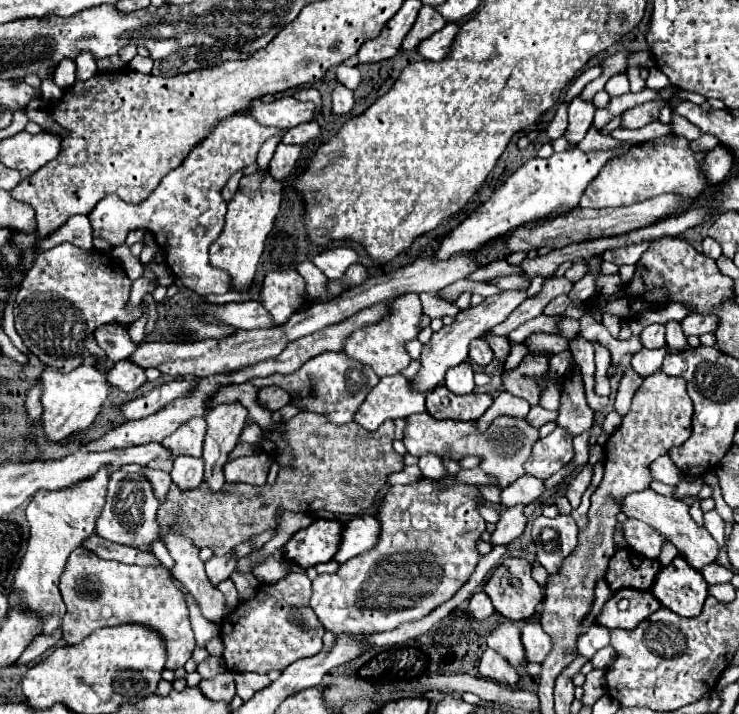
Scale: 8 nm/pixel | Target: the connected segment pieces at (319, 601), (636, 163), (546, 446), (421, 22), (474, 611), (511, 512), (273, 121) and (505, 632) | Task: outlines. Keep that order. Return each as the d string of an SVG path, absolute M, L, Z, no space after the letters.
M422 477L412 485L392 485L376 513L380 523L378 545L374 545L368 553L342 563L336 573L318 575L312 581L310 607L322 621L324 629L334 635L382 633L396 629L406 621L422 619L440 603L448 601L470 579L482 557L476 549L480 535L486 531L486 521L478 513L480 505L484 505L480 489L466 483L440 487L438 479Z
M664 135L660 139L634 145L630 153L616 157L614 161L610 161L610 165L606 165L606 169L602 169L602 173L598 173L598 177L582 195L580 207L626 207L664 193L698 197L708 187L708 181L700 171L704 155L706 153L694 153L688 147L688 141L678 135Z
M556 427L548 437L534 443L532 455L526 461L526 473L538 479L548 479L556 471L560 471L572 457L574 449L570 433L562 427Z
M422 5L422 9L420 9L420 13L418 13L418 19L416 19L414 27L410 29L408 37L404 39L402 49L406 49L406 51L416 51L418 45L420 45L426 37L434 35L434 33L440 31L444 25L446 25L444 17L442 17L434 7Z
M478 591L478 593L474 593L470 597L470 601L468 601L468 613L476 621L484 621L484 619L488 619L494 613L492 601L488 599L488 595L484 591Z
M514 505L502 511L502 517L492 533L492 545L508 545L510 541L518 539L524 533L526 529L524 507L526 505Z
M280 97L272 103L252 101L250 113L260 125L278 127L278 129L292 129L300 123L316 119L314 103L302 103L294 97Z
M512 623L496 625L488 635L488 647L494 649L496 653L500 653L502 657L506 657L520 675L526 673L526 669L522 665L522 661L526 661L526 655L524 655L520 631L516 625L512 625Z

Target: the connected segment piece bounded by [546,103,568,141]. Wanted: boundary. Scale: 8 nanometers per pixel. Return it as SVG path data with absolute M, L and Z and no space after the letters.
M562 103L562 105L558 107L558 111L556 111L556 117L554 117L554 119L552 119L552 123L546 127L546 135L548 135L548 139L550 139L550 141L554 141L554 139L558 139L558 137L562 137L562 135L564 135L566 127L568 127L566 109L568 109L568 105L566 105L566 103Z

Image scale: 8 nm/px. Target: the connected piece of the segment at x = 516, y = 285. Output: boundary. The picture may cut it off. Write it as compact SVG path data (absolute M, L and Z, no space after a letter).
M512 275L512 277L504 277L504 279L496 279L496 287L500 289L528 289L530 281L526 281L520 275Z

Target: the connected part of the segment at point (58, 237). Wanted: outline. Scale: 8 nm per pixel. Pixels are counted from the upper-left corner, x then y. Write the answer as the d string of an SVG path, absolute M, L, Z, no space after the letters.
M74 215L70 217L60 229L56 229L52 235L44 237L38 241L40 249L50 249L60 243L72 243L80 249L90 249L92 247L92 229L90 221L86 215Z

